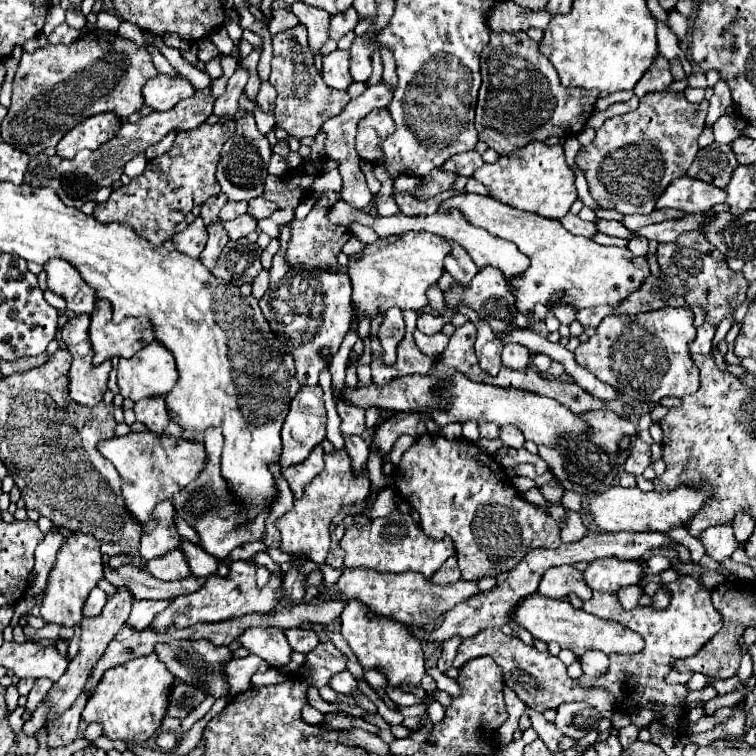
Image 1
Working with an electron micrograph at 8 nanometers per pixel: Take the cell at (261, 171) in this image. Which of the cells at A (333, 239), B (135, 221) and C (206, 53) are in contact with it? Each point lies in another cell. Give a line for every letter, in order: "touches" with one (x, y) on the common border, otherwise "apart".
A: apart
B: touches (220, 156)
C: apart

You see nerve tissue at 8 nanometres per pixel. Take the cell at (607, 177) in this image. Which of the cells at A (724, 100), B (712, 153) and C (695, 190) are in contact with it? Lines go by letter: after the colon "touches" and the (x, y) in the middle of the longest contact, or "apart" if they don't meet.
A: touches (707, 113)
B: touches (692, 162)
C: touches (666, 189)

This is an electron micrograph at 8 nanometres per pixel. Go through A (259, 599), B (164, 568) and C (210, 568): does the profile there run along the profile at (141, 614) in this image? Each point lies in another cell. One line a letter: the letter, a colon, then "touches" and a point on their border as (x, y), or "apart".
A: touches (160, 612)
B: apart
C: apart

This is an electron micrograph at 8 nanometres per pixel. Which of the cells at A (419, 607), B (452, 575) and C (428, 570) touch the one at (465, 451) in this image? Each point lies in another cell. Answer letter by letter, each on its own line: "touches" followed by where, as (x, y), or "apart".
A: touches (469, 580)
B: touches (458, 566)
C: touches (438, 538)

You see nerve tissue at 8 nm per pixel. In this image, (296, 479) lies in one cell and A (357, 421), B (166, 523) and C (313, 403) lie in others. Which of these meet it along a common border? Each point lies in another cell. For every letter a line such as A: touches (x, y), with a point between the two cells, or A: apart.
A: apart
B: apart
C: touches (302, 460)

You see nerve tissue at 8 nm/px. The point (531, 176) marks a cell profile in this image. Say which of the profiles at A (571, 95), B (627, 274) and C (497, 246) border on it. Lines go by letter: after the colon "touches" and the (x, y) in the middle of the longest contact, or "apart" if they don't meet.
A: touches (522, 146)
B: touches (523, 210)
C: apart

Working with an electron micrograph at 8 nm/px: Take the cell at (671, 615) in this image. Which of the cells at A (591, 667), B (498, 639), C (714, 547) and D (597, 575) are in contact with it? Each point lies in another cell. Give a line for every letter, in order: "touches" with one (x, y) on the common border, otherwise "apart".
A: touches (602, 674)
B: touches (599, 686)
C: apart
D: touches (604, 592)

